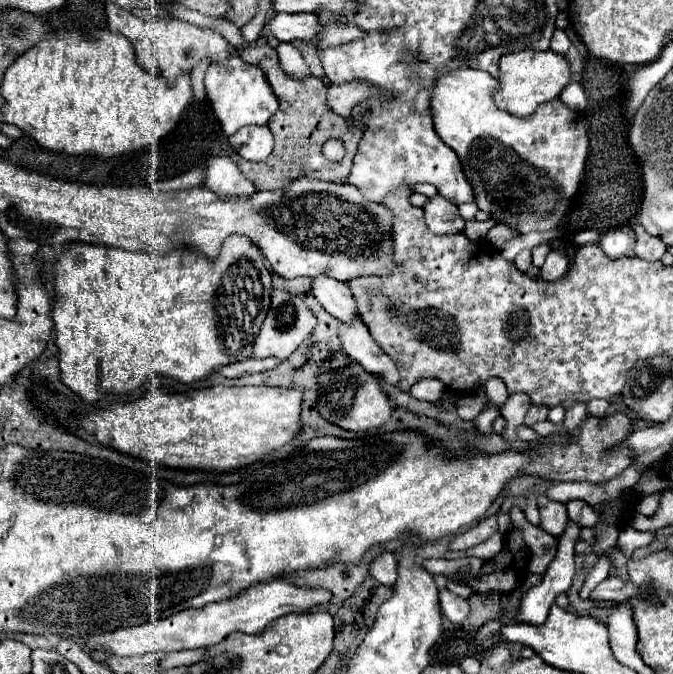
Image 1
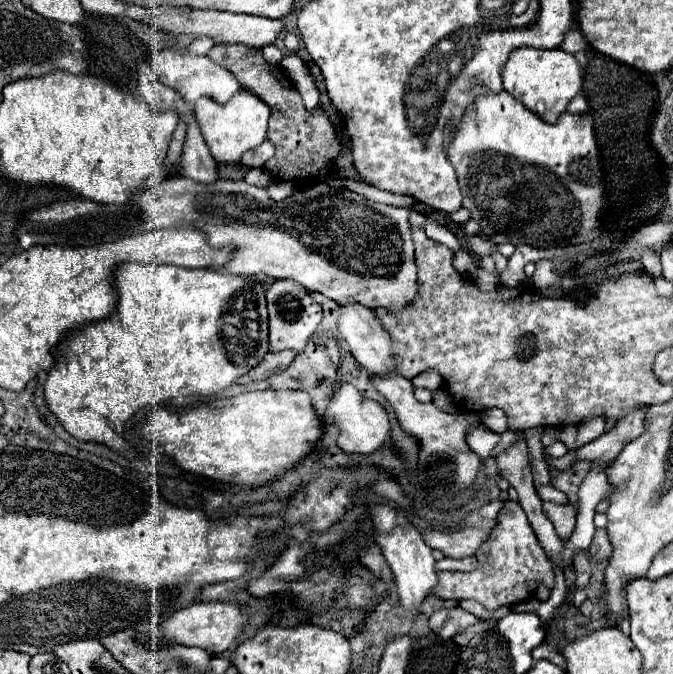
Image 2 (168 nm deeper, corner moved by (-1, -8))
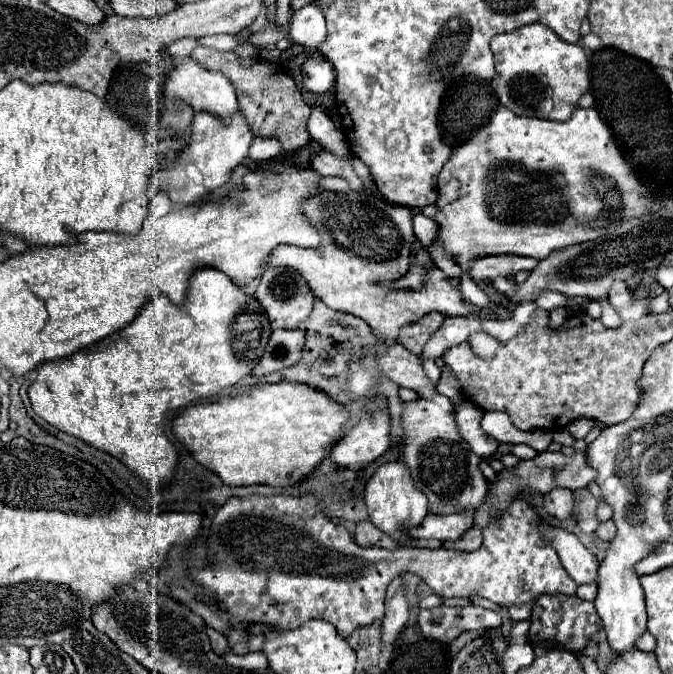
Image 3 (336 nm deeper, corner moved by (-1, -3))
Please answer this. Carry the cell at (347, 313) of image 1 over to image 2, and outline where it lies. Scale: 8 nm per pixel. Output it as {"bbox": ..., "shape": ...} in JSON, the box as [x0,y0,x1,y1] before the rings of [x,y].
{"bbox":[338,302,396,374],"shape":[[[348,302],[348,304],[338,304],[338,332],[342,334],[342,338],[346,340],[350,352],[354,354],[354,358],[372,374],[388,374],[388,372],[396,372],[396,360],[392,356],[392,342],[388,332],[378,324],[378,320],[374,320],[374,314],[356,302]]]}

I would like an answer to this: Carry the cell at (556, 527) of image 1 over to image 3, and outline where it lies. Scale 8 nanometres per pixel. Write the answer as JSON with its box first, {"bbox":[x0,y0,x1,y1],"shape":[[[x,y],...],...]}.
{"bbox":[544,489,574,519],"shape":[[[554,489],[548,495],[544,495],[544,509],[548,515],[556,519],[568,519],[572,515],[572,507],[574,507],[572,491]]]}

